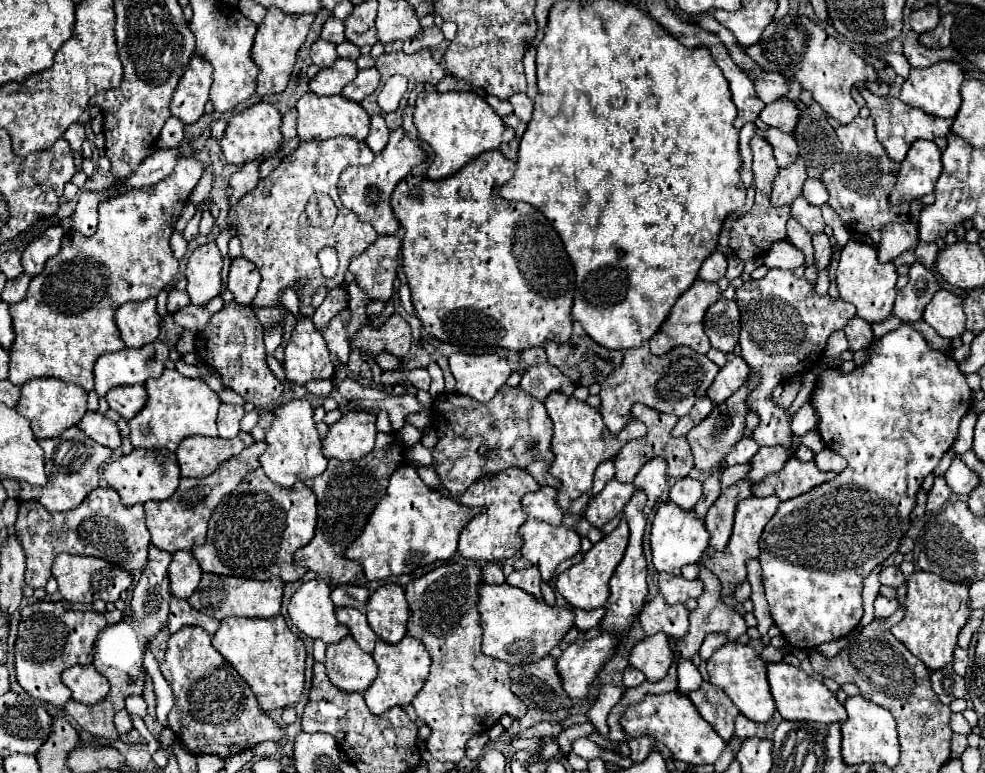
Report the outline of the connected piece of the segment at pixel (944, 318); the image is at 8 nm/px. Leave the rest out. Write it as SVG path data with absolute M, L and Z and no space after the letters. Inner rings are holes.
M938 289L932 301L926 305L924 321L938 331L940 337L960 337L964 333L966 315L962 311L962 301L956 293Z

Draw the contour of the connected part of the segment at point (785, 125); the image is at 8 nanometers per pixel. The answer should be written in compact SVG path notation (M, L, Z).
M782 97L782 99L776 99L774 103L768 103L762 109L760 119L768 127L776 127L776 129L782 129L786 133L794 133L798 121L800 121L800 111L792 101Z

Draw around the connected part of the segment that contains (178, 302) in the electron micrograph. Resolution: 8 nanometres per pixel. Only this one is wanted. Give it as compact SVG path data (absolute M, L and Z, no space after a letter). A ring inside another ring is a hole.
M172 289L172 291L168 293L168 311L170 311L170 313L176 313L178 309L182 309L182 307L186 307L186 305L190 305L190 297L188 297L186 291Z

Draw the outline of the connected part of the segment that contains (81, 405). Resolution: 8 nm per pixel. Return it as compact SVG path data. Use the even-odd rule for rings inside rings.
M54 377L32 379L26 385L22 385L22 395L16 405L16 411L30 421L30 427L36 439L52 439L60 435L64 429L78 425L78 421L86 413L86 399L88 399L88 393L78 385L64 383Z

